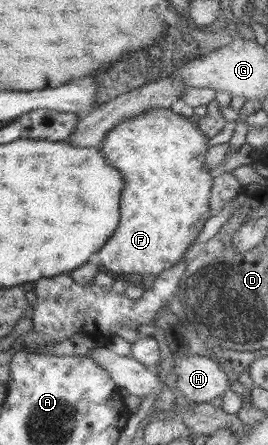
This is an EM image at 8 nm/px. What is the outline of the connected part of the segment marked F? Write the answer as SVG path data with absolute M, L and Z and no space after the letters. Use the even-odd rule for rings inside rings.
M161 107L148 108L137 116L119 121L106 132L102 144L99 146L99 150L102 152L106 163L111 165L111 168L115 168L115 170L119 171L119 174L122 176L123 188L121 189L118 202L119 212L121 212L121 214L119 214L119 224L115 227L109 240L107 240L107 242L96 252L99 257L99 266L101 268L103 267L105 270L107 269L112 273L119 274L137 274L140 277L146 275L157 276L163 272L163 270L178 263L182 259L182 256L187 254L187 250L189 250L196 234L210 217L208 213L208 196L212 185L212 178L209 176L209 169L207 169L204 163L204 156L207 150L207 139L208 138L196 127L196 123L192 123L187 117L174 114L170 109Z

